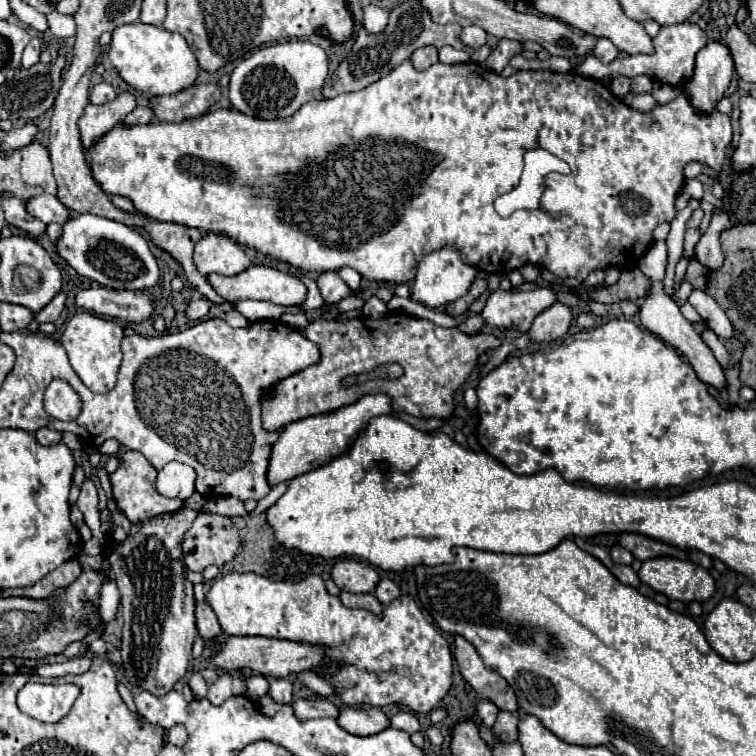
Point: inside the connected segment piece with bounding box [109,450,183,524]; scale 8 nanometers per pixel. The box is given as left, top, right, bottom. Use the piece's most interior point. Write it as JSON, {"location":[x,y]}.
{"location":[132,483]}

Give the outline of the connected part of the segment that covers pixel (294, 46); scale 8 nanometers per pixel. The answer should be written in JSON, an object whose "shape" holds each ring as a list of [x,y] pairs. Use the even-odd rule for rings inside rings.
{"shape":[[[291,40],[275,46],[259,48],[251,58],[243,60],[231,74],[229,100],[233,108],[255,118],[289,118],[305,102],[319,98],[327,78],[327,54],[309,40]]]}

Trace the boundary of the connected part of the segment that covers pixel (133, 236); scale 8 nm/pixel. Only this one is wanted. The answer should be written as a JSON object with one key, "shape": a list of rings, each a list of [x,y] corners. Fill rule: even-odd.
{"shape":[[[77,212],[71,214],[69,220],[63,224],[63,232],[61,238],[55,242],[55,250],[77,274],[91,278],[111,290],[149,290],[159,280],[159,266],[149,250],[147,240],[137,230],[109,218],[101,218],[95,214],[77,214]]]}

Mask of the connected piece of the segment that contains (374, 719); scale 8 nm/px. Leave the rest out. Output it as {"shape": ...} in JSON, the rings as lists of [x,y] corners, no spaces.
{"shape":[[[343,706],[337,716],[337,724],[347,730],[349,734],[357,736],[371,736],[389,726],[387,716],[383,714],[381,708],[353,708],[353,706]]]}

